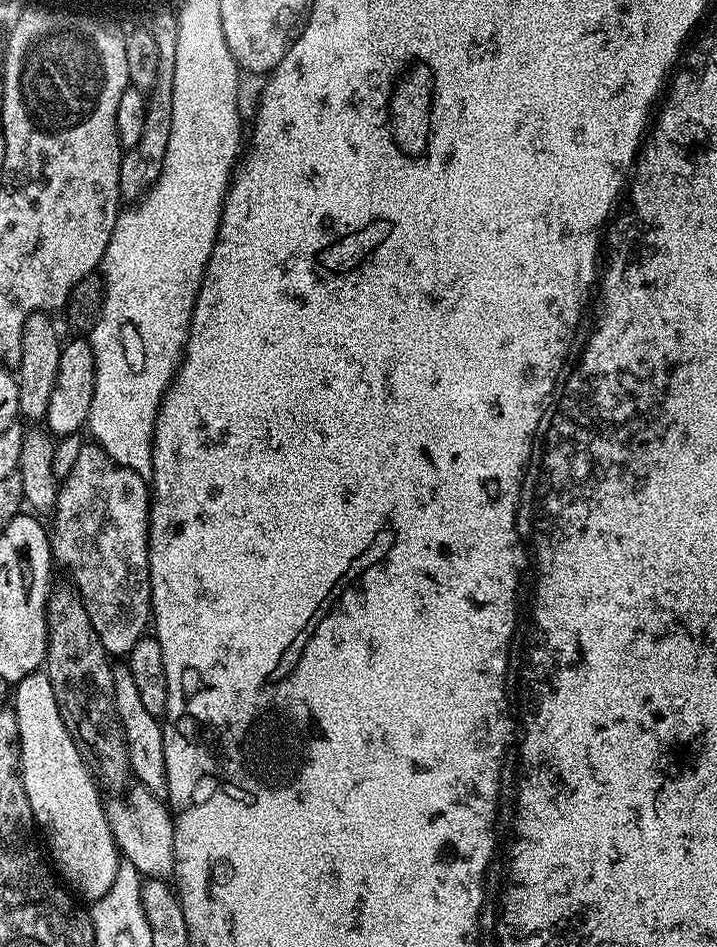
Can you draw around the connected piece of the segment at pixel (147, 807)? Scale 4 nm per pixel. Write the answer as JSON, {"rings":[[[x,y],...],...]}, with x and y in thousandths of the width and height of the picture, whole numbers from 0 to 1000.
{"rings":[[[184,830],[172,843],[152,844],[148,849],[151,871],[159,881],[162,895],[172,907],[187,910],[197,926],[233,930],[245,920],[243,906],[243,872],[233,850],[209,833]]]}

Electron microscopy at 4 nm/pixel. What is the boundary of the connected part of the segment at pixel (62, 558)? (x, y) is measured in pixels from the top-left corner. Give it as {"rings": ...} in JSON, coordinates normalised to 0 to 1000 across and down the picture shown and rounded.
{"rings":[[[117,467],[113,471],[113,478],[105,485],[103,492],[98,495],[86,507],[84,521],[78,527],[75,546],[78,551],[70,555],[70,569],[73,571],[73,585],[79,597],[84,596],[100,607],[99,620],[112,628],[112,635],[117,638],[117,643],[126,655],[126,661],[131,663],[131,669],[142,678],[142,682],[151,687],[152,694],[177,694],[179,690],[187,686],[187,682],[208,666],[209,652],[212,648],[212,624],[209,623],[209,598],[206,597],[206,539],[209,535],[209,513],[202,504],[192,499],[172,494],[167,490],[160,490],[155,484],[139,474],[139,470],[132,467]]]}

